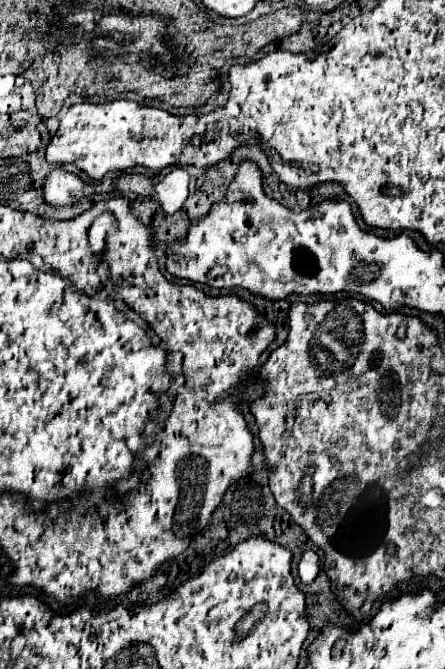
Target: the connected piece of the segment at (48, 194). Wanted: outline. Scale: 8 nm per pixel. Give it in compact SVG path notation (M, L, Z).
M54 170L44 178L42 184L42 196L46 204L52 206L64 206L64 204L74 204L76 200L82 198L82 190L84 190L84 182L66 172L66 170Z

